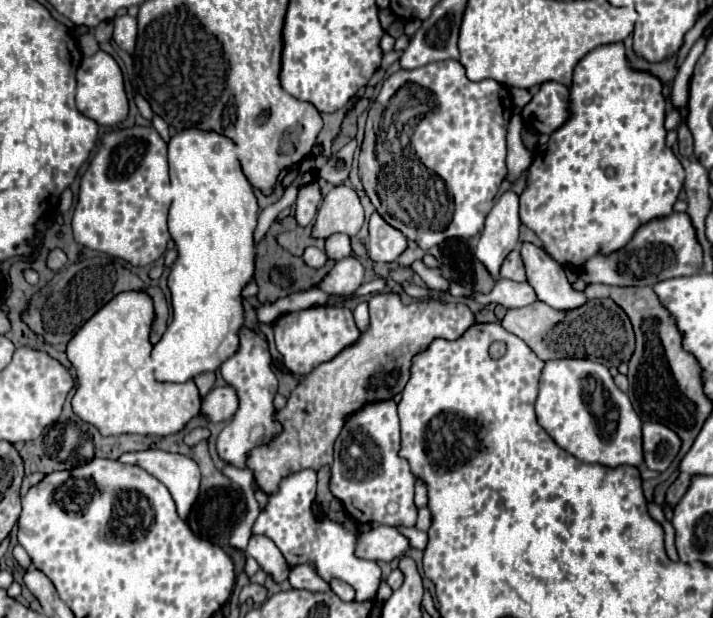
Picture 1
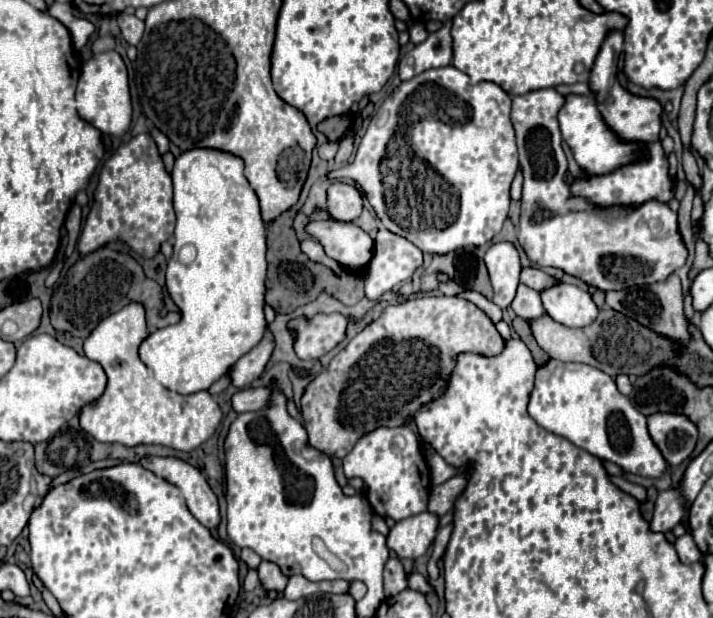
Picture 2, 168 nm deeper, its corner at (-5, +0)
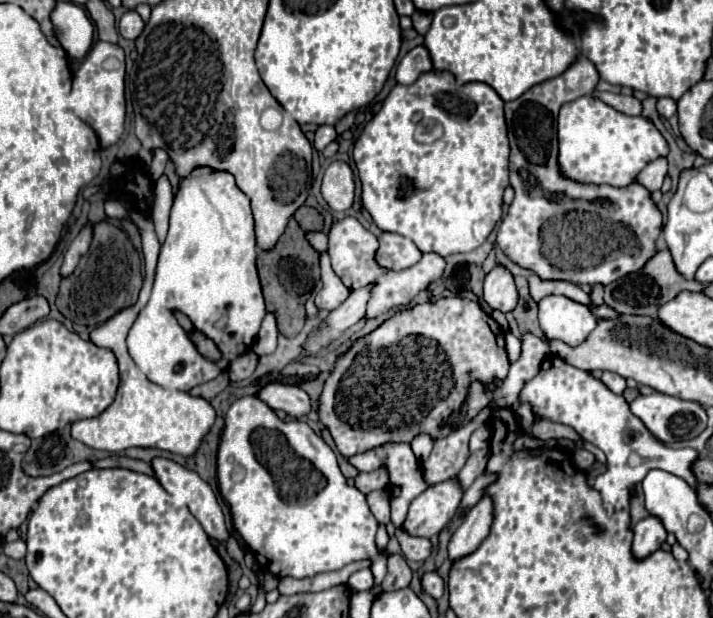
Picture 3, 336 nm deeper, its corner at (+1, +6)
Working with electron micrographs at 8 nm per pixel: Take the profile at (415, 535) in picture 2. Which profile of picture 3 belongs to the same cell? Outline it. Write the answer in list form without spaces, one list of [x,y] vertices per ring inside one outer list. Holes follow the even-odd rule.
[[[459,477],[429,485],[419,497],[413,499],[403,529],[417,537],[433,537],[457,515],[463,497]]]

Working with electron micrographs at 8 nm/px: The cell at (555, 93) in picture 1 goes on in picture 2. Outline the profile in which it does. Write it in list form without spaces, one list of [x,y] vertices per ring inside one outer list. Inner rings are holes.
[[[575,93],[565,95],[565,103],[557,117],[559,117],[561,135],[567,141],[577,165],[591,175],[605,175],[625,163],[635,161],[641,155],[643,147],[639,143],[623,143],[609,131],[609,127],[601,119],[595,99],[589,95],[575,95]]]

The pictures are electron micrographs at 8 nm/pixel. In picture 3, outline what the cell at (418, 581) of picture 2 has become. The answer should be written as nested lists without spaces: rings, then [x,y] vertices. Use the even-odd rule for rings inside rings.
[[[425,573],[421,579],[421,587],[425,593],[429,593],[433,599],[439,599],[445,591],[445,583],[437,573]]]

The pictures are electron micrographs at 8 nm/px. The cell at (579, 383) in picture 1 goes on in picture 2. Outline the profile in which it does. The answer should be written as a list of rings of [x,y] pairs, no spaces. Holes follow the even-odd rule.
[[[549,359],[543,367],[539,367],[537,377],[535,377],[535,389],[531,393],[529,401],[529,415],[547,431],[569,439],[573,445],[585,449],[587,453],[617,463],[623,467],[627,473],[643,475],[643,477],[661,477],[663,471],[667,469],[667,463],[655,443],[651,441],[647,433],[647,419],[643,413],[639,413],[633,405],[631,399],[623,393],[619,393],[615,381],[611,375],[603,373],[601,369],[595,369],[591,365],[583,363],[563,363]]]

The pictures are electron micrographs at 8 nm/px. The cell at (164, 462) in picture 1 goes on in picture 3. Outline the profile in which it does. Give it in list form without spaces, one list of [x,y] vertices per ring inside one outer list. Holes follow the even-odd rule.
[[[153,459],[153,469],[155,469],[155,477],[159,479],[159,483],[163,485],[163,489],[177,497],[177,499],[183,499],[189,507],[189,511],[193,513],[193,517],[201,523],[201,527],[205,529],[205,533],[211,537],[211,539],[217,539],[217,541],[227,541],[229,539],[229,529],[225,525],[225,517],[223,517],[223,511],[217,503],[217,497],[213,493],[213,489],[195,473],[195,471],[189,471],[185,467],[181,467],[179,463],[171,461],[171,459]]]

